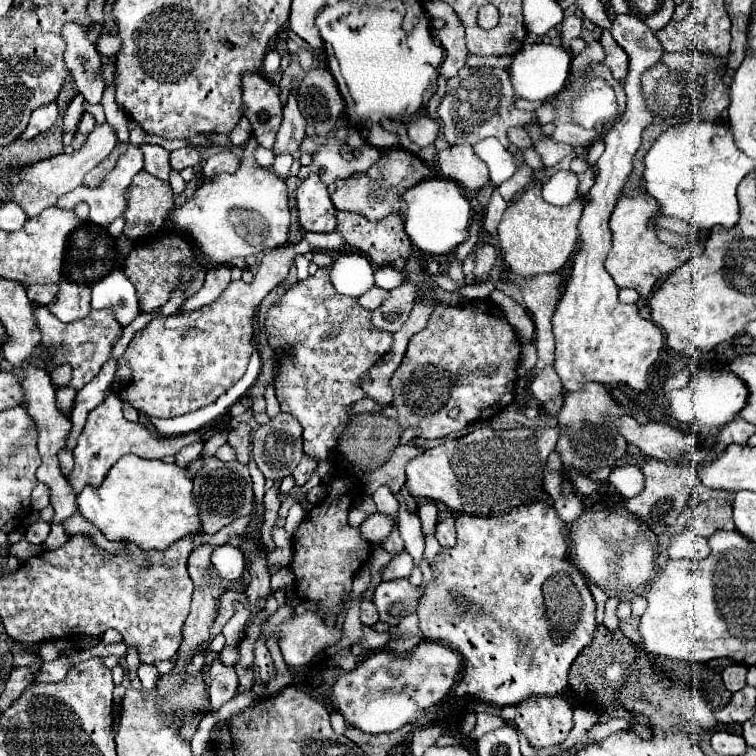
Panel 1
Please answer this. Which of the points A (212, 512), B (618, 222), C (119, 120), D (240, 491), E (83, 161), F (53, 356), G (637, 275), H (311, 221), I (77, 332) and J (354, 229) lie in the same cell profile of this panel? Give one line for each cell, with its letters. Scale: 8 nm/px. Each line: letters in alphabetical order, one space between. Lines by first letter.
A D
B G
C
E
F I
H
J

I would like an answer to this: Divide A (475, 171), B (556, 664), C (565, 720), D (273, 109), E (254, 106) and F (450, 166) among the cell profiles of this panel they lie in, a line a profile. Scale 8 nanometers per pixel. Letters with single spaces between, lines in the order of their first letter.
A F
B
C
D E

